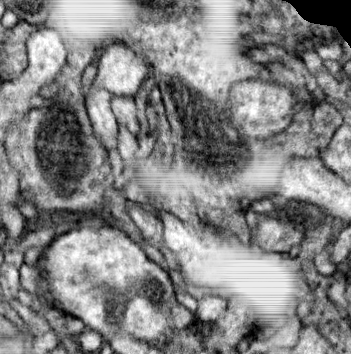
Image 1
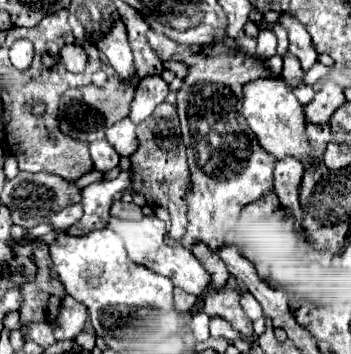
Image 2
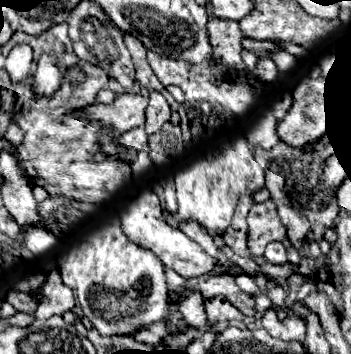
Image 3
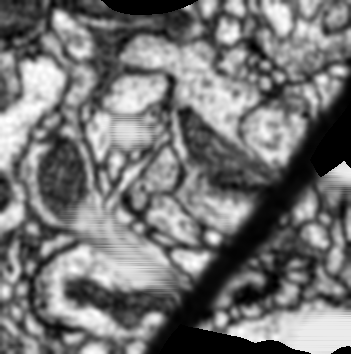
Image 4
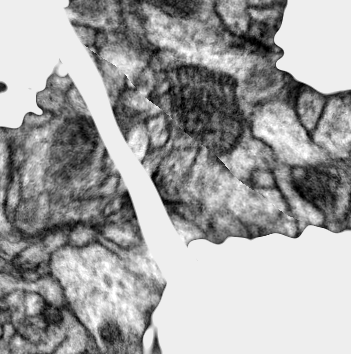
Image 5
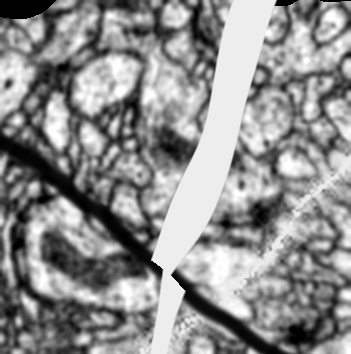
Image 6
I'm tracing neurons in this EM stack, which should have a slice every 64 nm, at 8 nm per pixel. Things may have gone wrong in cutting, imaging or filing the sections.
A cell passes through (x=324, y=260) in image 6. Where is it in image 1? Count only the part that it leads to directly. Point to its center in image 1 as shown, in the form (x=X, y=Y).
(x=324, y=264)

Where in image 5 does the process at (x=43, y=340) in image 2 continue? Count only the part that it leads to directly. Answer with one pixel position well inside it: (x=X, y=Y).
(x=33, y=335)

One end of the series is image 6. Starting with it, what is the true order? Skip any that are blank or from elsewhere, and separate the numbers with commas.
6, 4, 1, 5, 3, 2

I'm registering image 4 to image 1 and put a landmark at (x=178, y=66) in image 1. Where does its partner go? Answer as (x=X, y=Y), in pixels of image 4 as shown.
(x=194, y=97)

